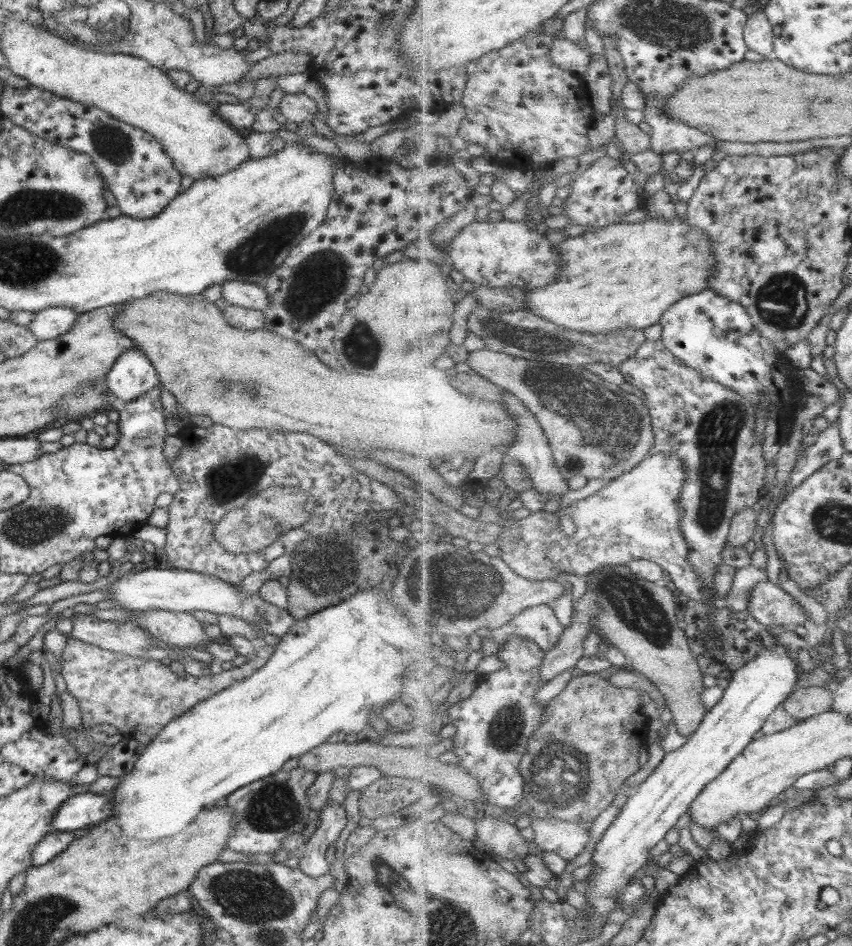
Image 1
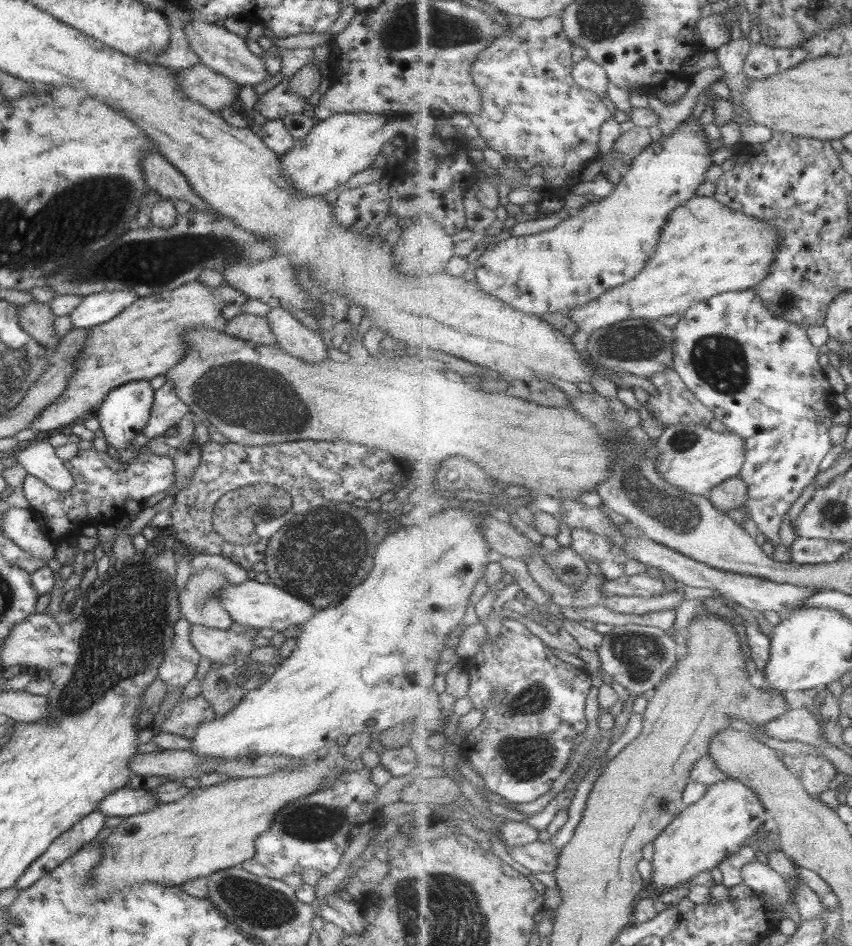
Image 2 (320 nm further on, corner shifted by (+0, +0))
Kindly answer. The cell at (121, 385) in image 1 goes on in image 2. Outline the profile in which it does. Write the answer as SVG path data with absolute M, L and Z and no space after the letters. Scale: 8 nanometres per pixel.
M147 380L128 382L110 390L100 404L96 416L99 422L98 430L103 433L102 438L105 439L106 444L115 450L130 448L131 440L135 438L135 435L141 434L147 425L153 399L154 390Z

